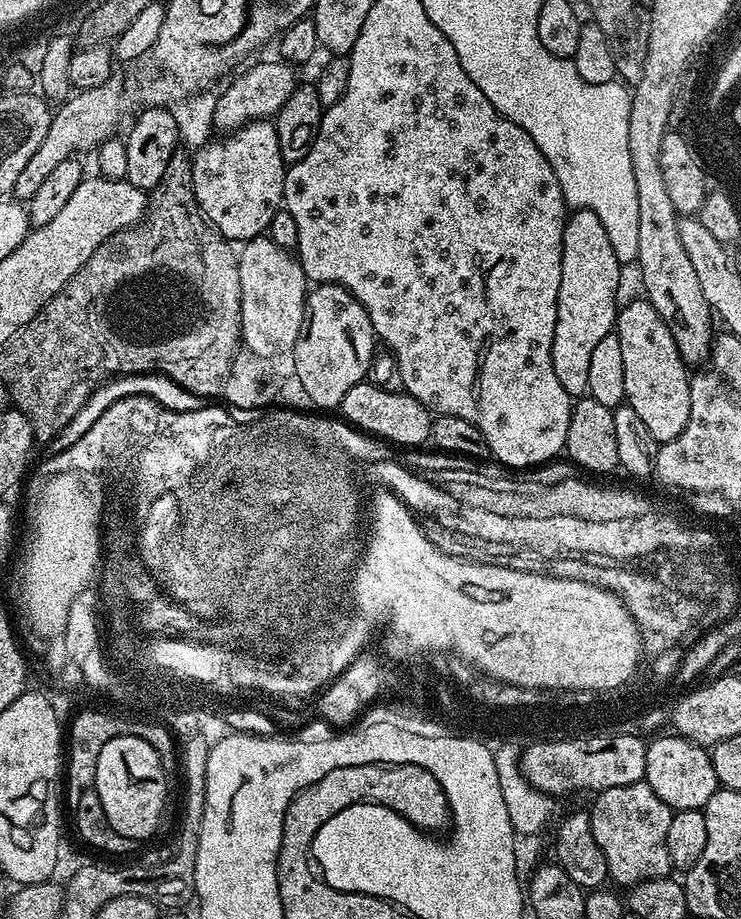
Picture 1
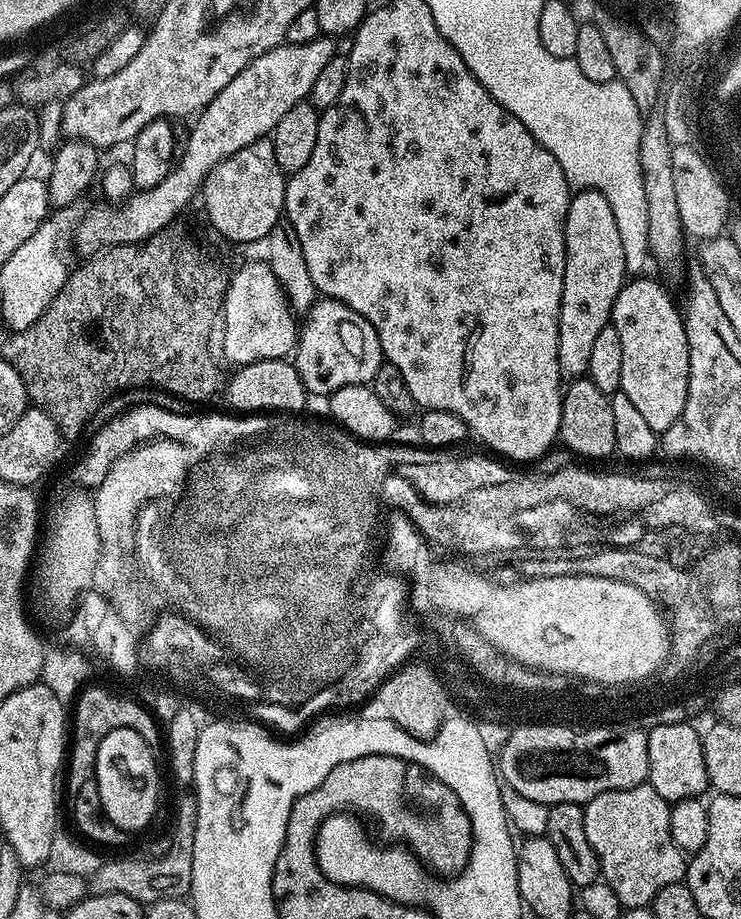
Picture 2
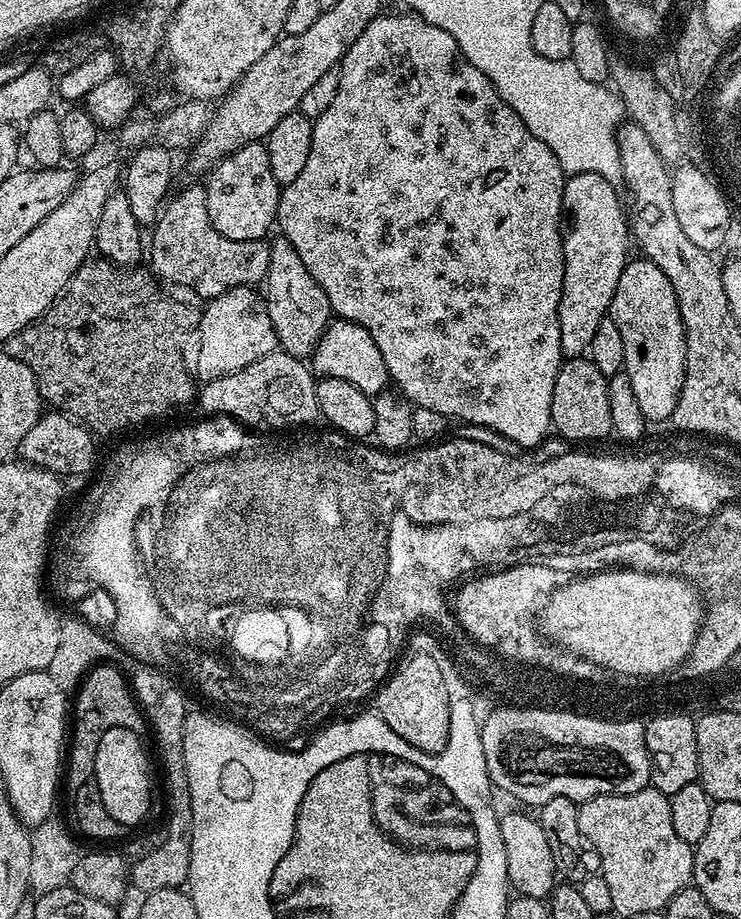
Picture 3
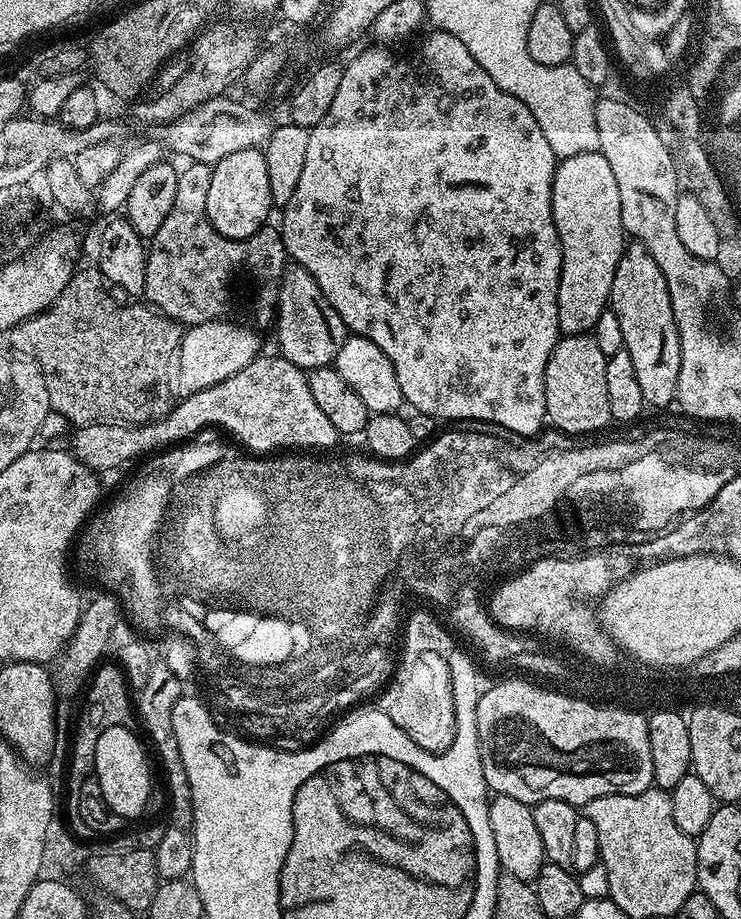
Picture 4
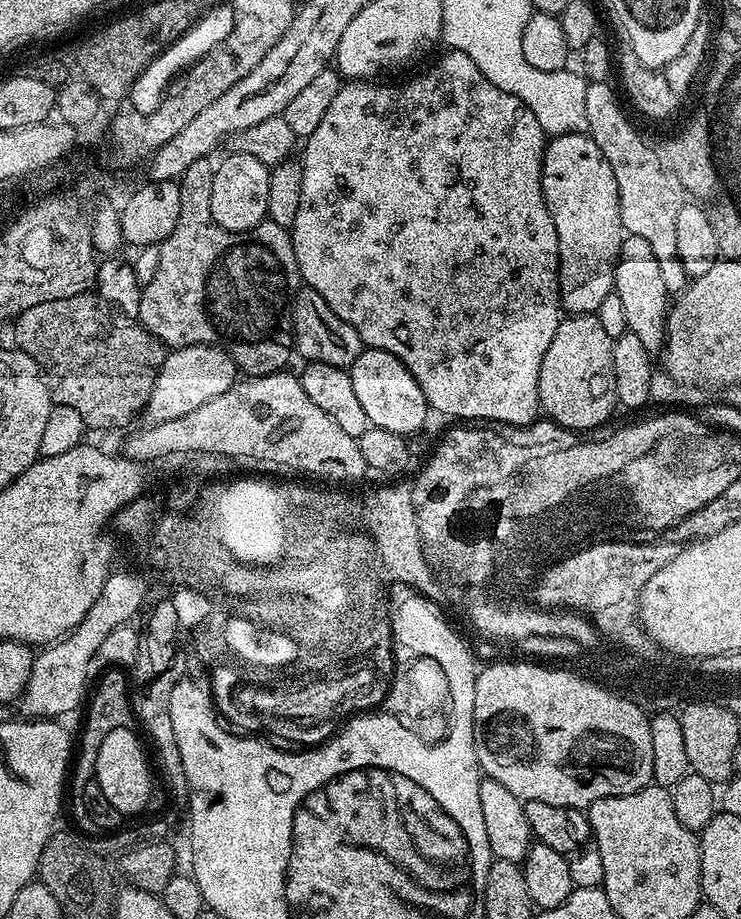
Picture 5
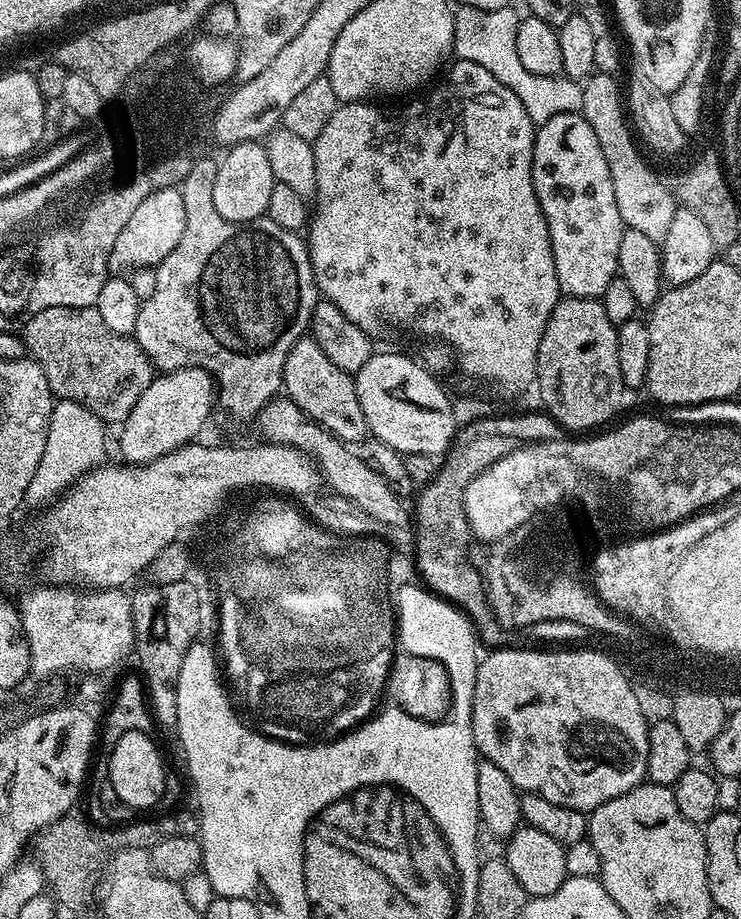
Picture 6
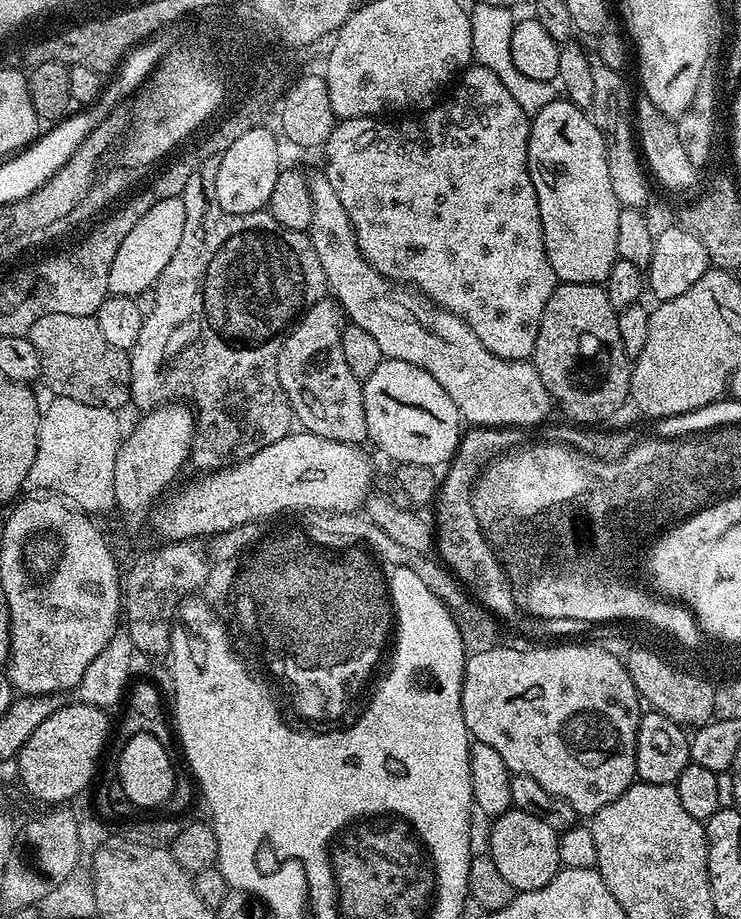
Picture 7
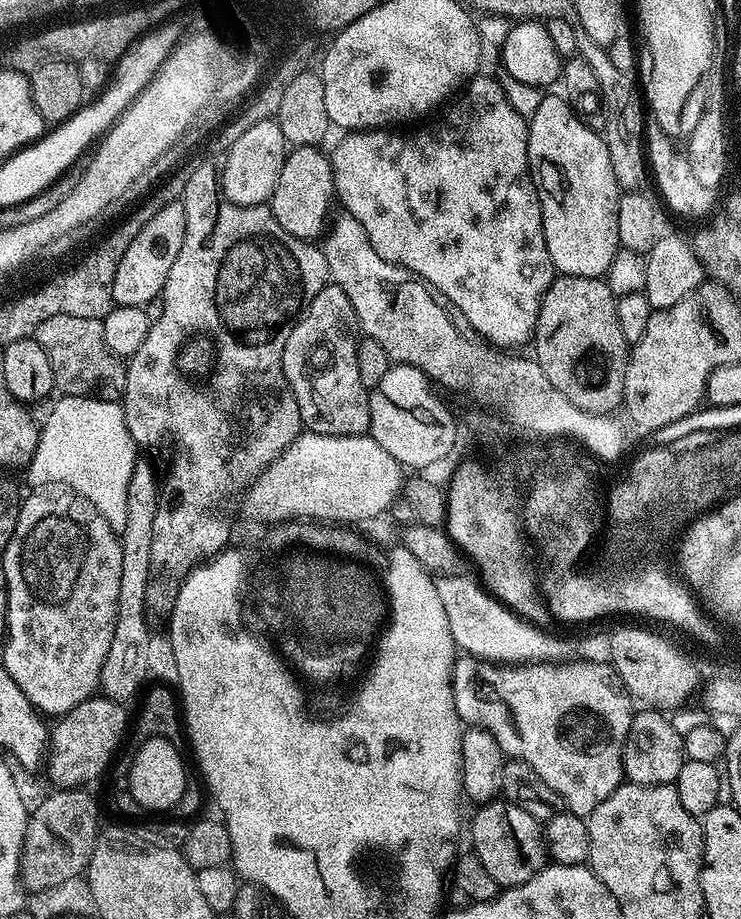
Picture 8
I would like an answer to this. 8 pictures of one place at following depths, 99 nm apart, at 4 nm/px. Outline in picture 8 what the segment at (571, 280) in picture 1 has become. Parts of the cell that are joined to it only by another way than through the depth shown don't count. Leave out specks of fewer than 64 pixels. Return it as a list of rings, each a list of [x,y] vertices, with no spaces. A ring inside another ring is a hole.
[[[545,94],[542,102],[538,102],[538,110],[528,120],[528,171],[532,173],[532,181],[538,194],[538,202],[542,206],[542,226],[546,234],[546,250],[550,250],[552,264],[557,273],[562,276],[581,276],[582,278],[604,278],[610,270],[610,262],[614,262],[614,254],[619,252],[620,239],[618,238],[618,206],[622,189],[619,182],[614,178],[614,166],[610,166],[610,150],[606,150],[603,135],[592,128],[587,128],[585,121],[576,115],[563,95]]]

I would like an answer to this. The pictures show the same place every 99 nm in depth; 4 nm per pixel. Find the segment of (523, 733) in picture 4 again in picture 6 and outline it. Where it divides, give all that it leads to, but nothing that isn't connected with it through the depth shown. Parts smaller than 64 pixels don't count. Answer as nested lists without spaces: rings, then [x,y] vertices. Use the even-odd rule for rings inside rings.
[[[586,646],[583,653],[569,654],[566,650],[533,650],[531,648],[501,648],[489,651],[488,657],[481,659],[476,666],[476,681],[474,682],[474,698],[472,699],[472,733],[476,743],[477,753],[483,759],[494,762],[501,770],[506,770],[506,778],[514,782],[521,793],[537,792],[542,798],[550,798],[550,802],[558,802],[558,806],[571,808],[573,813],[591,814],[602,802],[610,802],[610,798],[618,798],[645,783],[648,775],[648,726],[644,712],[638,704],[635,694],[637,689],[630,679],[629,673],[624,673],[604,652],[594,652]]]

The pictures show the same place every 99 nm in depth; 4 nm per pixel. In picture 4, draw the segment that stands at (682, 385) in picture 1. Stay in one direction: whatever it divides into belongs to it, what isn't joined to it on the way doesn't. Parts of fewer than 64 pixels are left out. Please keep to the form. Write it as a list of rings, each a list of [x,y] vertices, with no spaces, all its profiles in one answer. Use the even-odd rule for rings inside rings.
[[[632,242],[625,247],[618,270],[614,270],[610,308],[618,314],[624,351],[630,354],[634,362],[645,405],[649,409],[664,408],[668,403],[671,405],[676,399],[678,370],[682,366],[680,335],[676,329],[666,278],[662,278],[658,262],[650,258],[644,244]]]

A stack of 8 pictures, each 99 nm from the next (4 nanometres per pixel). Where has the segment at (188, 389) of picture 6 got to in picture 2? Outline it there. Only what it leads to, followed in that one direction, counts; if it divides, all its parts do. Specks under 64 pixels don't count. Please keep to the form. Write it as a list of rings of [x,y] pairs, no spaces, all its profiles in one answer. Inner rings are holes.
[[[260,258],[231,273],[224,295],[222,328],[223,324],[224,356],[232,366],[253,364],[259,360],[282,360],[296,347],[297,317],[288,305],[278,278],[274,278],[274,270],[270,270],[270,266]]]

